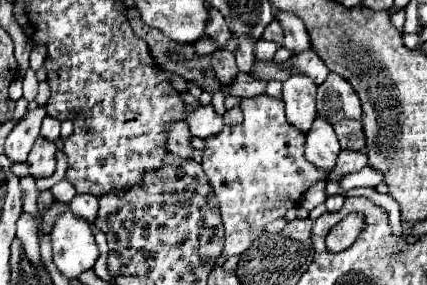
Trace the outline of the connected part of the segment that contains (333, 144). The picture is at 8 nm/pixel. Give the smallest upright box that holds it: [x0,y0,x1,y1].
[305,117,341,171]

